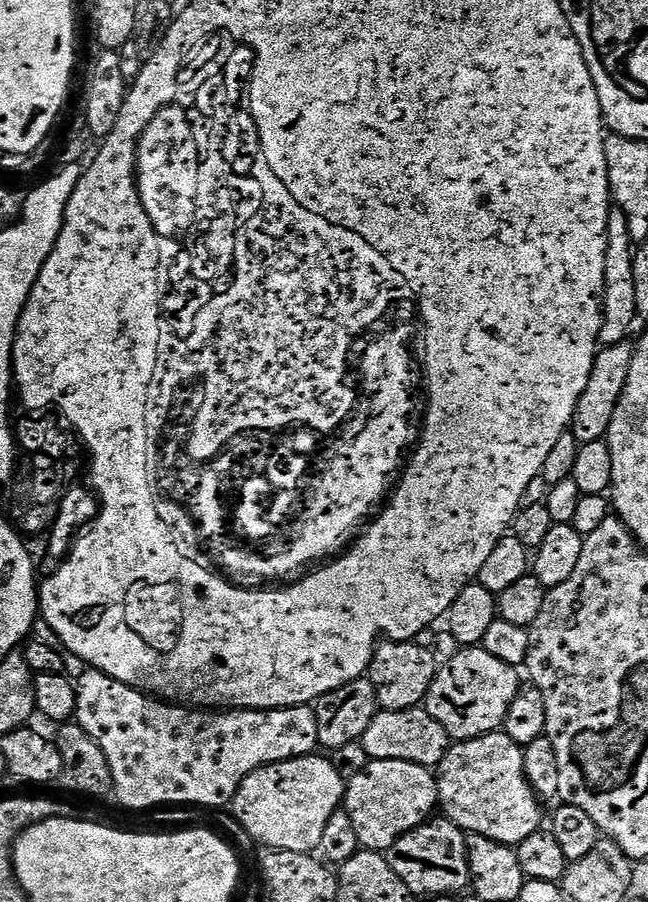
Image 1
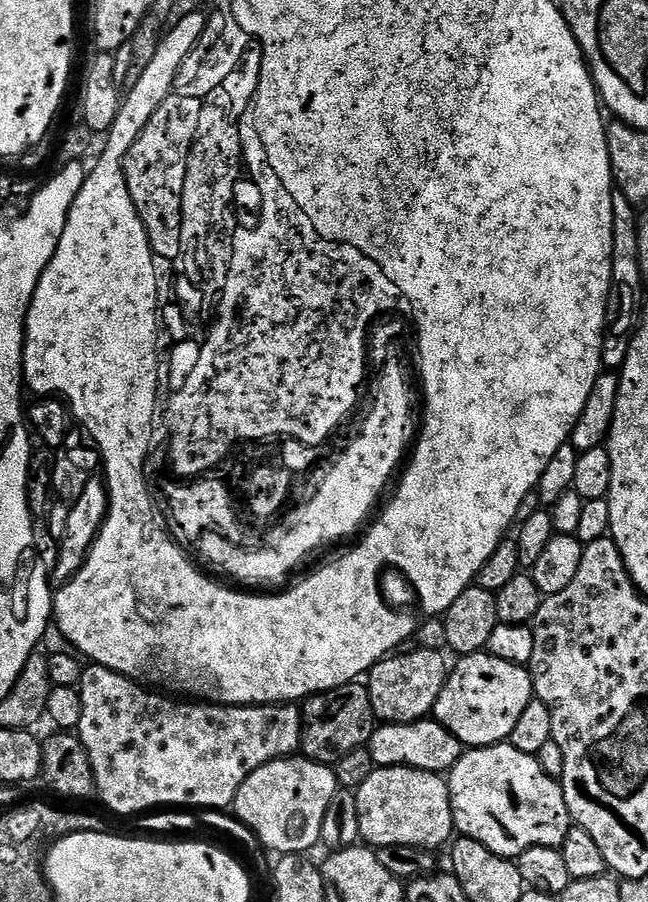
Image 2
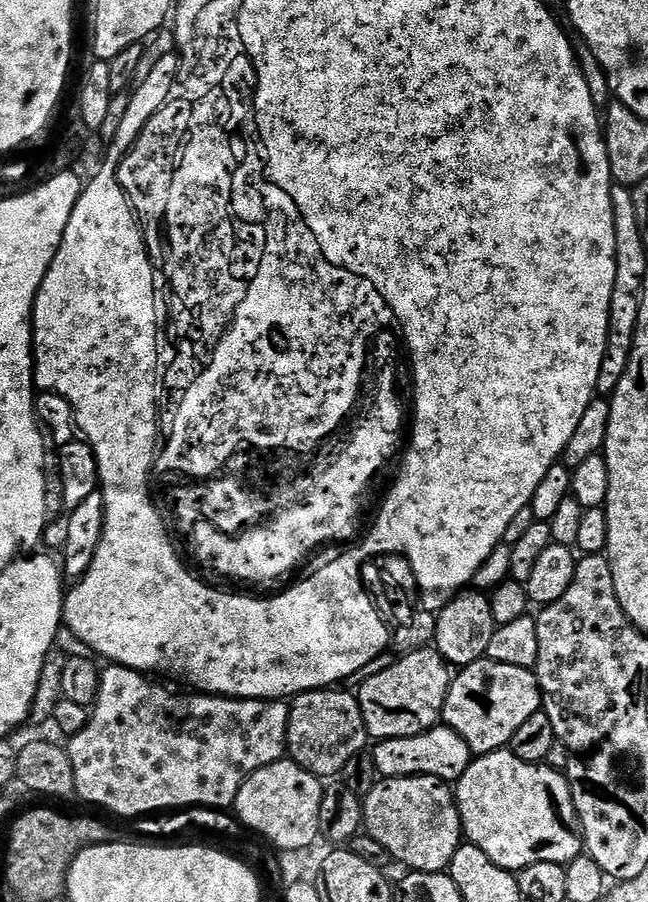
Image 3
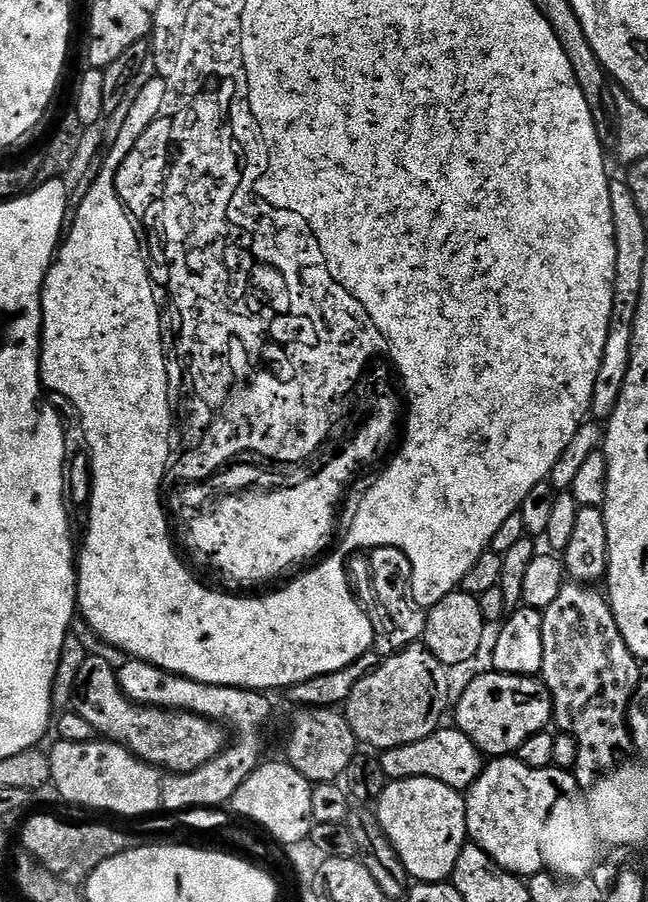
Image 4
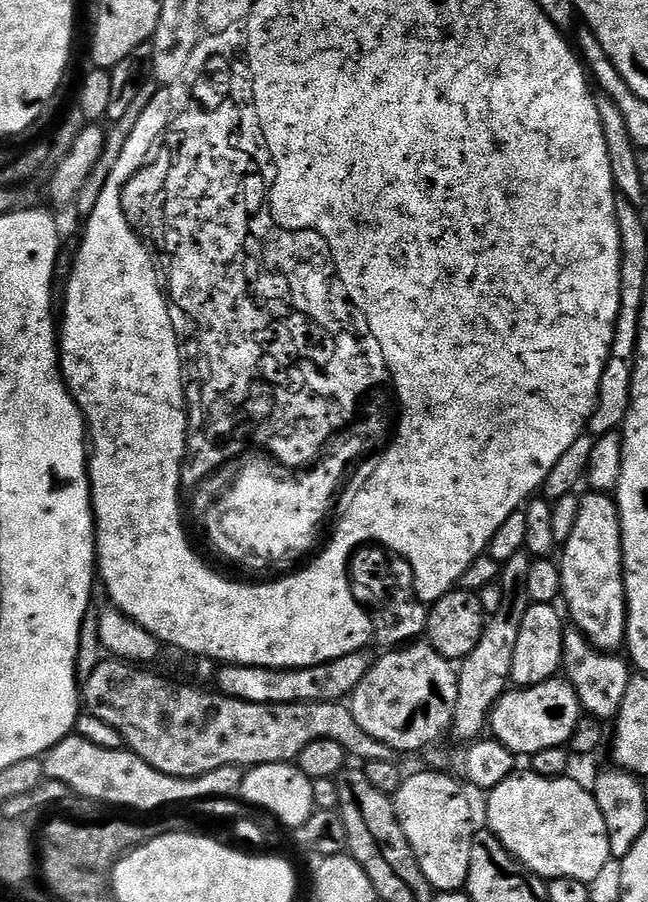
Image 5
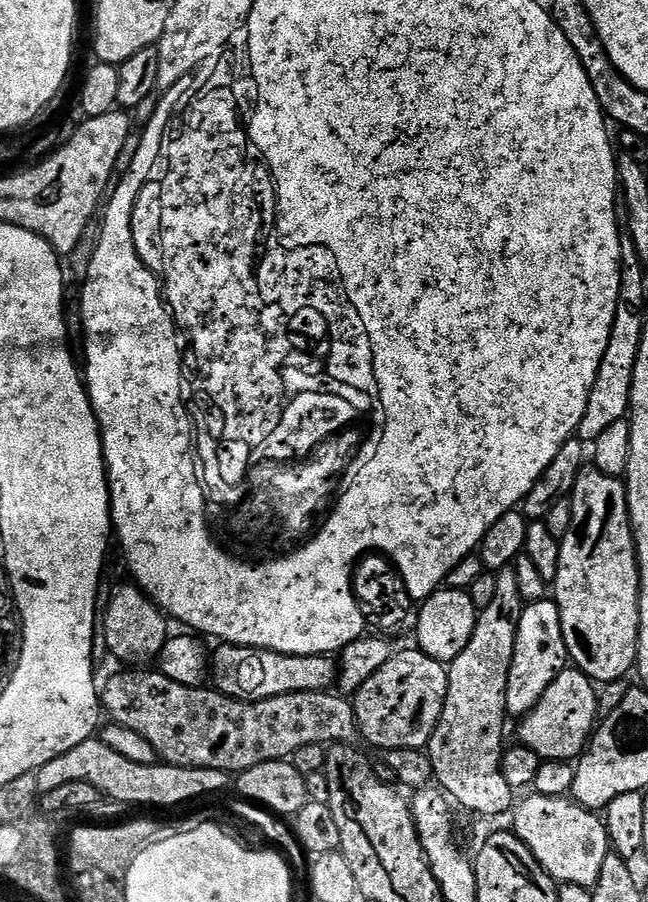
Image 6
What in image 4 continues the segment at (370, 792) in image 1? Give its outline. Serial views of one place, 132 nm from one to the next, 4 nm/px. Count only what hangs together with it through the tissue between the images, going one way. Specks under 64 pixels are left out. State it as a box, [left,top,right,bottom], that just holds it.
[374,778,470,884]

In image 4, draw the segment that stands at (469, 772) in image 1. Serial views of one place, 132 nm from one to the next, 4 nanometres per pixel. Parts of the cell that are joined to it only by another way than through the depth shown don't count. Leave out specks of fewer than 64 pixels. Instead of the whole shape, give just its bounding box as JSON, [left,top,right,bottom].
[466,758,598,882]

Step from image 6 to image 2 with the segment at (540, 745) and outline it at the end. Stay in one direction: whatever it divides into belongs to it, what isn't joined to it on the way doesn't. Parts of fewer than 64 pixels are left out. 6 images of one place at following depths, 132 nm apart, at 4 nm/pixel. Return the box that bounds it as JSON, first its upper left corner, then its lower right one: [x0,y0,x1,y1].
[434,650,533,748]

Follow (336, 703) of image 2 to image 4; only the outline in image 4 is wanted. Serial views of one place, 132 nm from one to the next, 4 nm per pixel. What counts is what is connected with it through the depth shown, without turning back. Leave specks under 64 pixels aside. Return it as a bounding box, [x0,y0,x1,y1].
[287,707,358,786]

